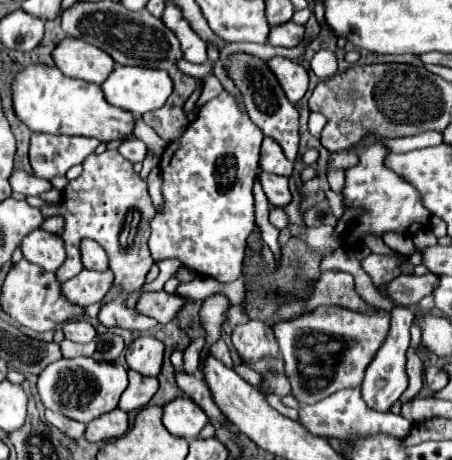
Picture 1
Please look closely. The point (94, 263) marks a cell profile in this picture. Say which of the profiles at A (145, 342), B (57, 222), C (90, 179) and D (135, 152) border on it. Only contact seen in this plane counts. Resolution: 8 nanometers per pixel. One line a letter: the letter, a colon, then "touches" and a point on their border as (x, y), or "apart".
A: apart
B: apart
C: touches (99, 245)
D: apart

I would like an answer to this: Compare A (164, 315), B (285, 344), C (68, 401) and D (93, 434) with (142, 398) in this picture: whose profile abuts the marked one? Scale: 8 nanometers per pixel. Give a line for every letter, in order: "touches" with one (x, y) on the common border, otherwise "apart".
A: apart
B: apart
C: touches (124, 389)
D: touches (122, 409)

